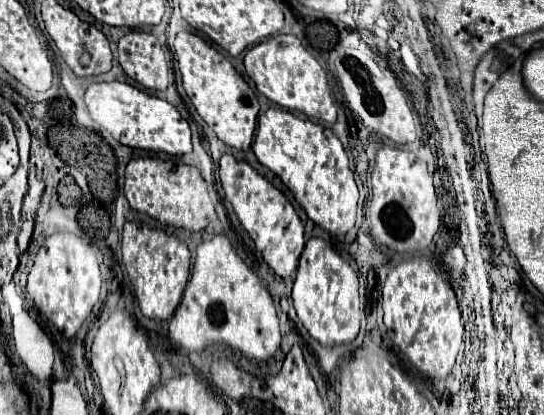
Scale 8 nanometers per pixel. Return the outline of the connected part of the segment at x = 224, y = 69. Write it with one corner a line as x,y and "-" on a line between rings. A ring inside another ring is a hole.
179,33
173,41
173,51
183,75
183,87
191,97
197,113
217,133
217,137
239,151
247,151
253,143
253,133
259,115
259,101
245,79
233,65
195,33

